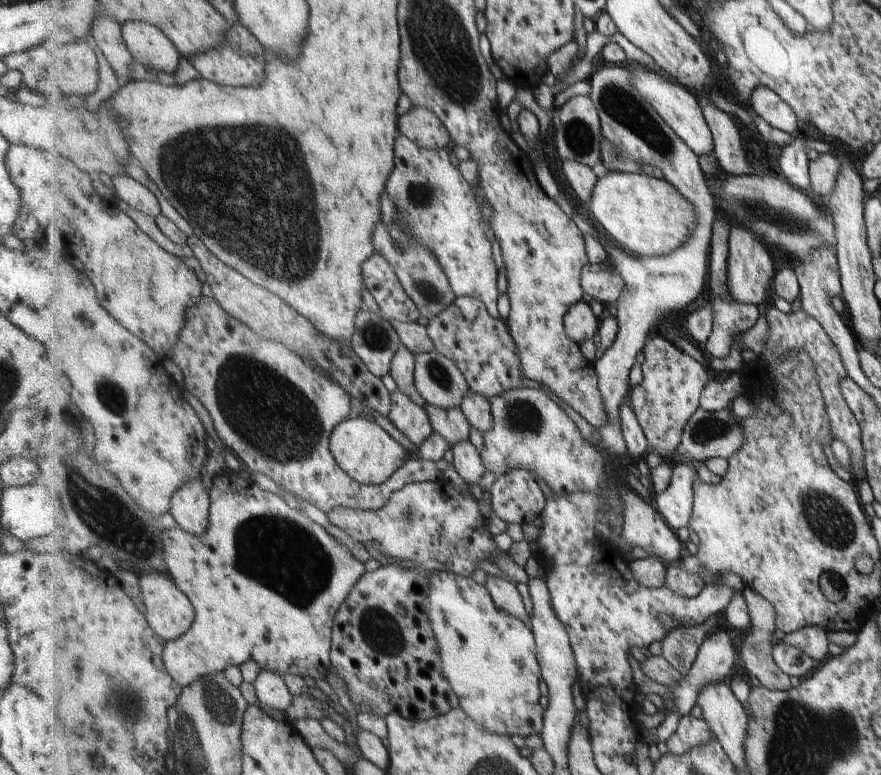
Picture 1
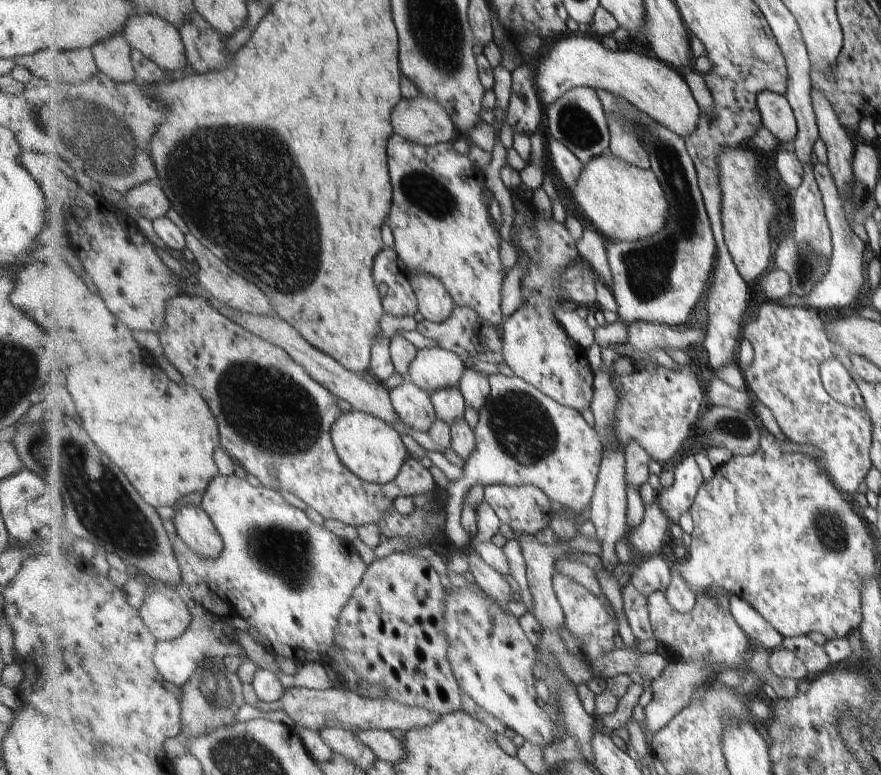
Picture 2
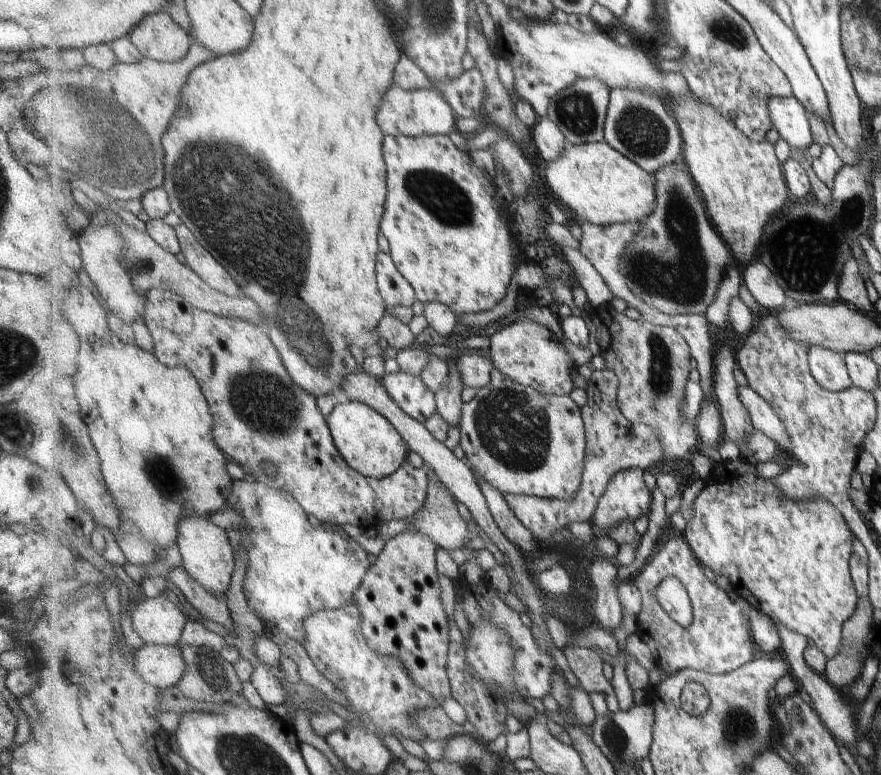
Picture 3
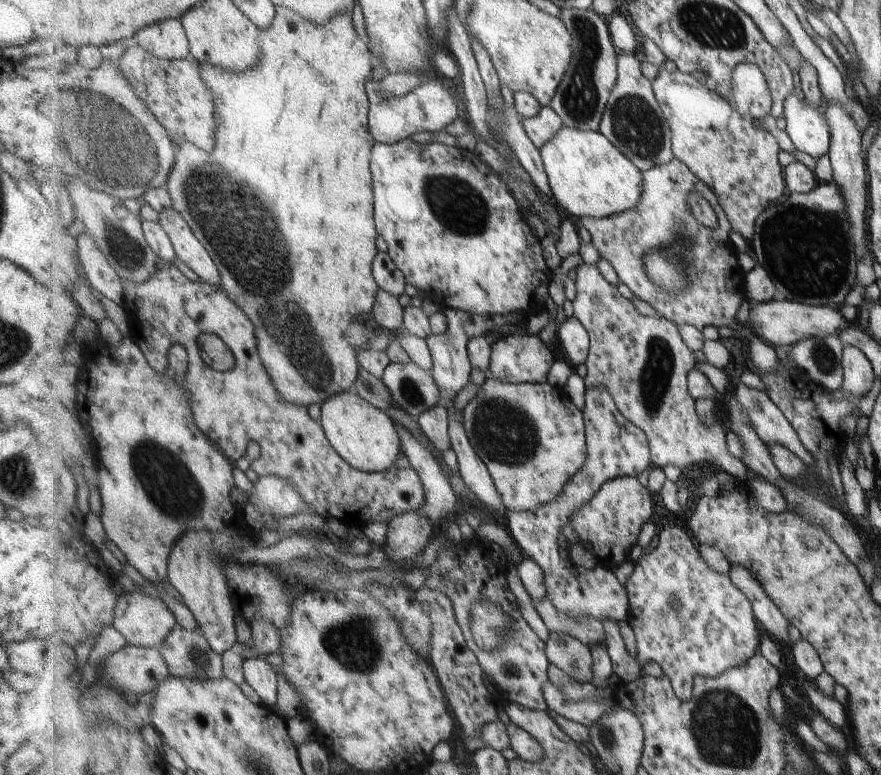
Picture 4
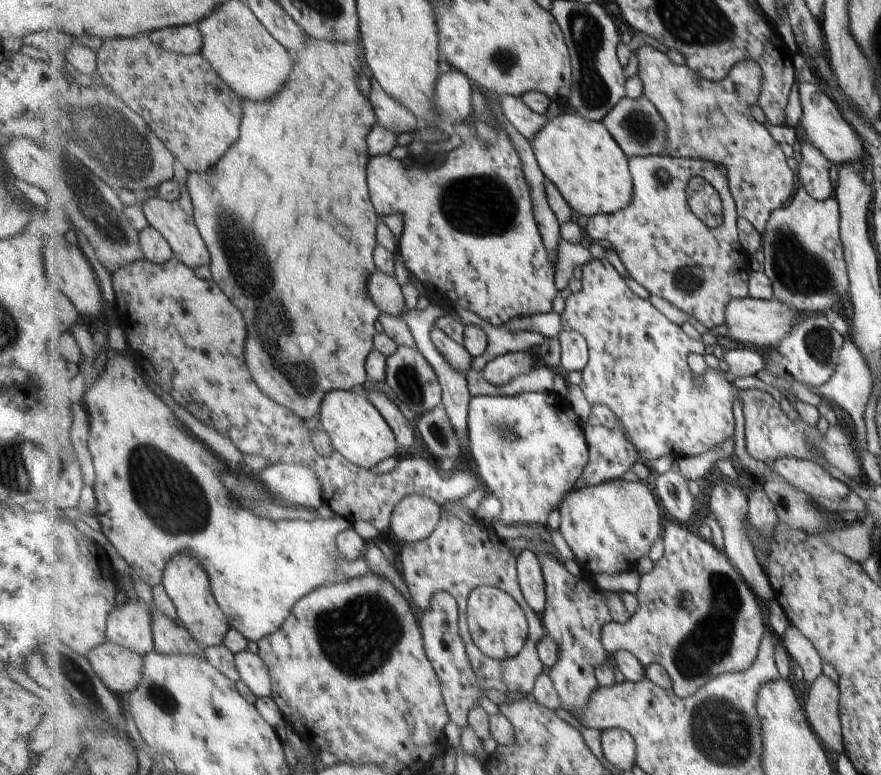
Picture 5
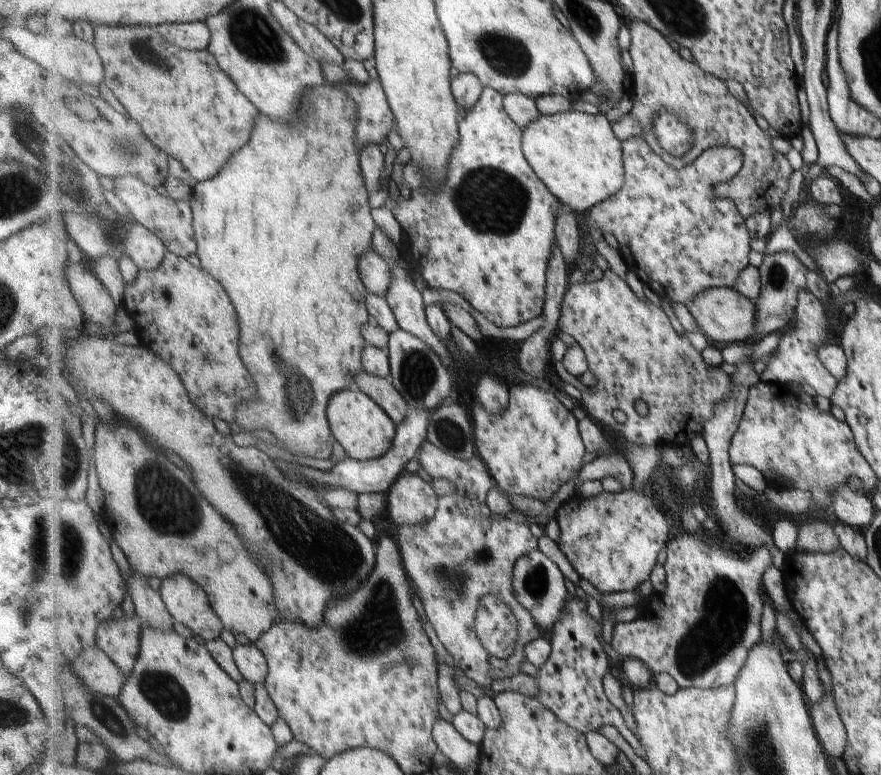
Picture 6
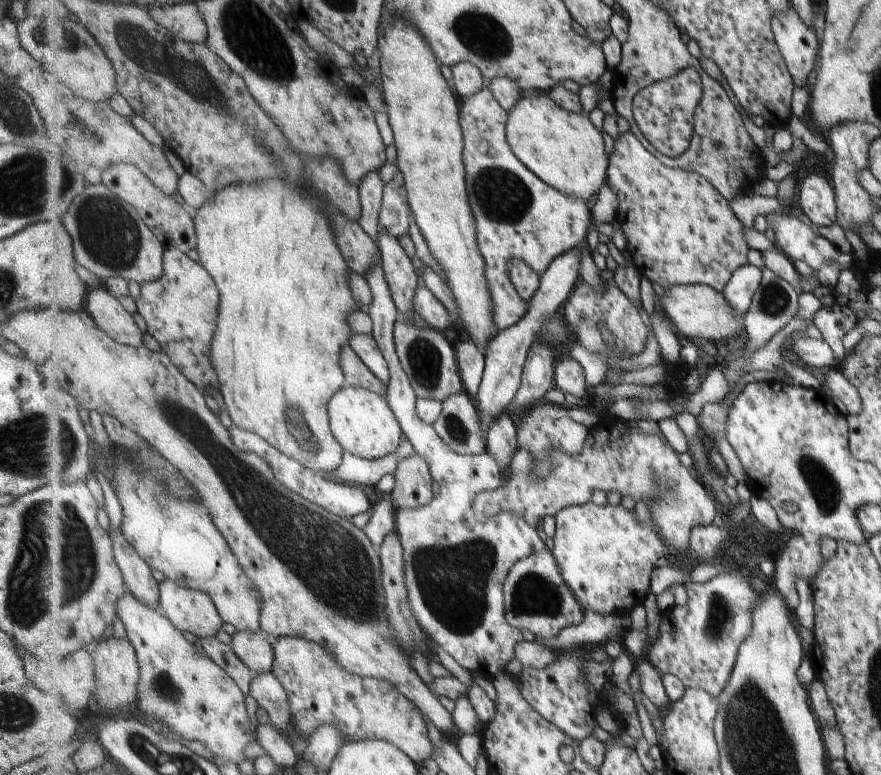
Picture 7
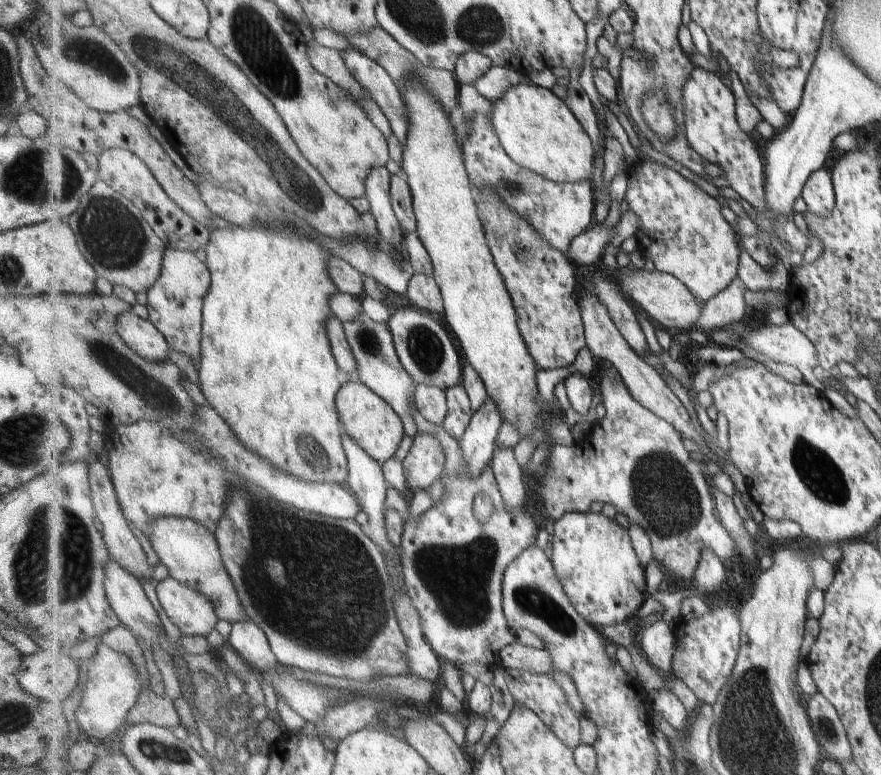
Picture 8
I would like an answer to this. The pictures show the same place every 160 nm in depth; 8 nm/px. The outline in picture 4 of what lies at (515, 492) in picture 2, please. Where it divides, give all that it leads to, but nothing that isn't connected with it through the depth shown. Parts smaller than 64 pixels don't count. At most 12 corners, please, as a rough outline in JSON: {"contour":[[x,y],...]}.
{"contour":[[605,385],[585,390],[584,468],[508,530],[574,619],[631,616],[613,567],[563,560],[559,534],[617,477],[653,466]]}

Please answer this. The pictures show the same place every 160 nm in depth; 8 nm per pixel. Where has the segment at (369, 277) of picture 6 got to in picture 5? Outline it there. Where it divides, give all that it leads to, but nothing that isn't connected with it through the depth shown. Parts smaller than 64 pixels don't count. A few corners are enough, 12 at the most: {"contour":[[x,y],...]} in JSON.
{"contour":[[376,270],[370,294],[382,313],[407,312],[401,284]]}

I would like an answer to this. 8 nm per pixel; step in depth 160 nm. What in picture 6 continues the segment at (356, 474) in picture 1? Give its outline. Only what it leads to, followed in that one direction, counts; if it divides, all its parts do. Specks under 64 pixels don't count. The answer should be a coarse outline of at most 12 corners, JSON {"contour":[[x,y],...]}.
{"contour":[[360,388],[329,402],[333,438],[352,459],[392,448],[396,424]]}

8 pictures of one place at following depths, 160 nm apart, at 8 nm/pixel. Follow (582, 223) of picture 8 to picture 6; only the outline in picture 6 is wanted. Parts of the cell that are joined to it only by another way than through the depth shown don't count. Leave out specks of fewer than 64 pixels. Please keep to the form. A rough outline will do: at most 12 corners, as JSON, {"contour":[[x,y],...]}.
{"contour":[[504,96],[446,183],[385,202],[406,259],[501,328],[544,314],[560,200]]}

